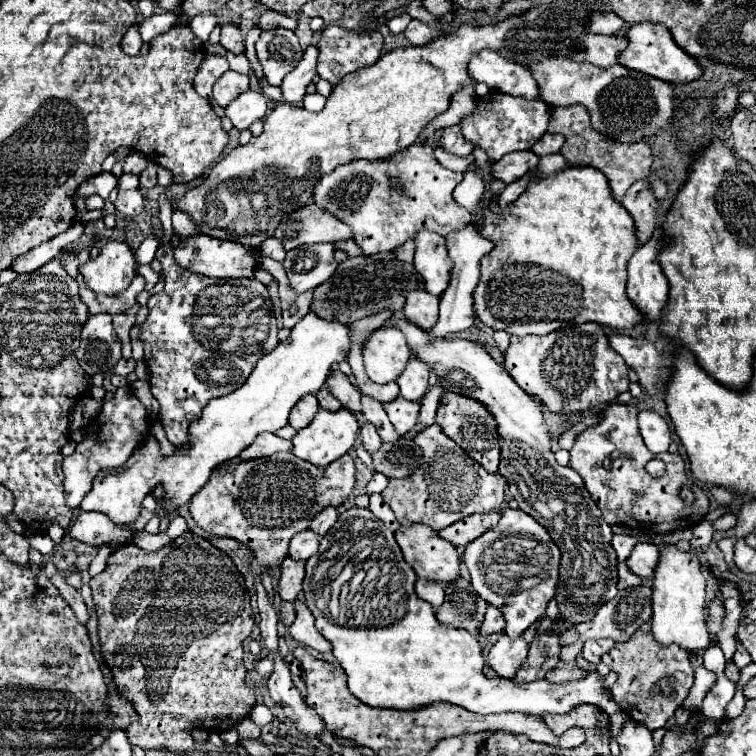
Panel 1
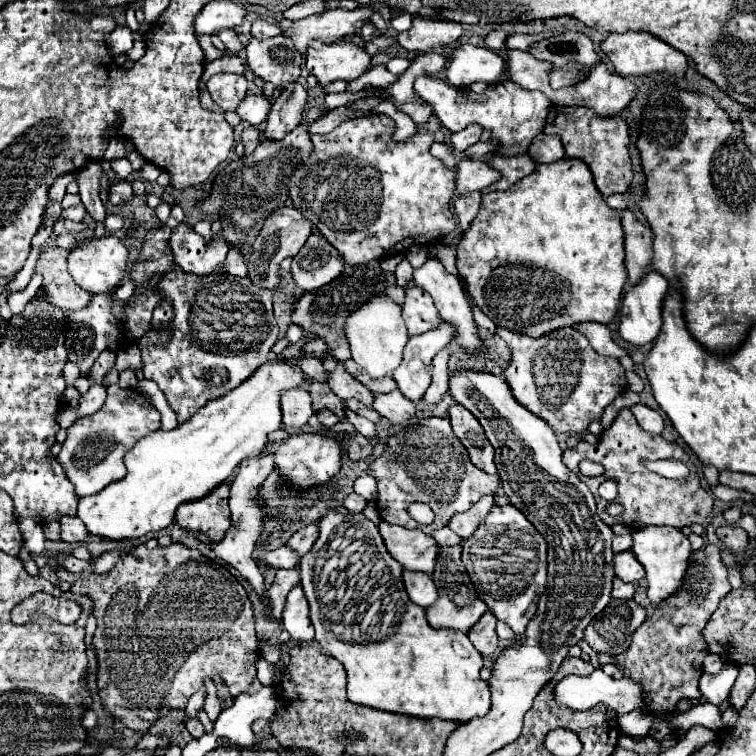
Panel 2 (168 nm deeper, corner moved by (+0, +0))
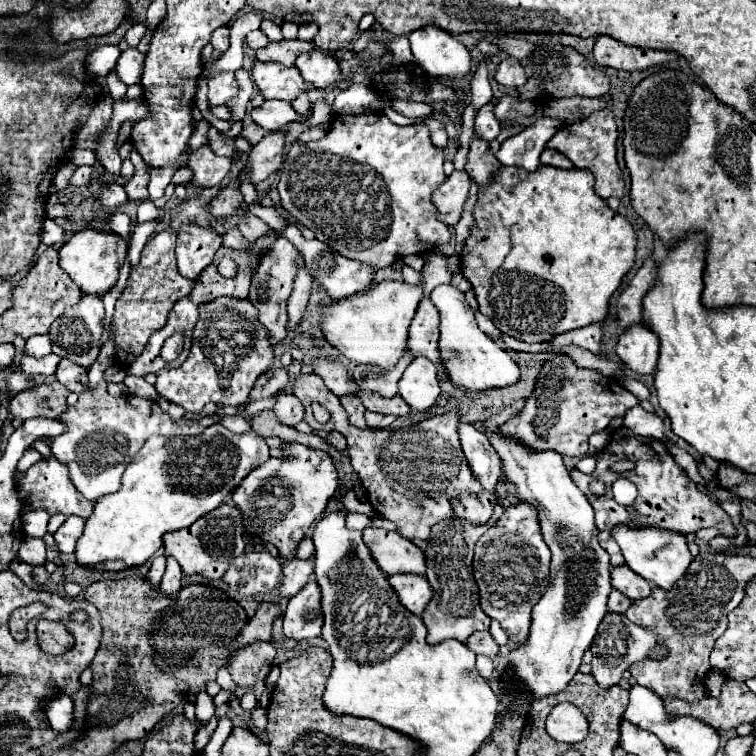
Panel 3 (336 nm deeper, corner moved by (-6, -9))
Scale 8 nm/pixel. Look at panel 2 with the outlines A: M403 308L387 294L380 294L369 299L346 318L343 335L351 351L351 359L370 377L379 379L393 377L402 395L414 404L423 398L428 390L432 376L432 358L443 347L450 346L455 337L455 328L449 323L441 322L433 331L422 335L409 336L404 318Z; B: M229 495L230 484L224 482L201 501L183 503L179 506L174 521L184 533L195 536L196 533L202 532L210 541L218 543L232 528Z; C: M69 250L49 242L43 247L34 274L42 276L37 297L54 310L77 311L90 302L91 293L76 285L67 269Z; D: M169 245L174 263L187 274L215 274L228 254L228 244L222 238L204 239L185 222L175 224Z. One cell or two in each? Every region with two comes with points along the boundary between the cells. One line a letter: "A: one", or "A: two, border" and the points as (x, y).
A: two, border (409, 336), (403, 347), (401, 360), (391, 376)
B: one
C: one
D: one

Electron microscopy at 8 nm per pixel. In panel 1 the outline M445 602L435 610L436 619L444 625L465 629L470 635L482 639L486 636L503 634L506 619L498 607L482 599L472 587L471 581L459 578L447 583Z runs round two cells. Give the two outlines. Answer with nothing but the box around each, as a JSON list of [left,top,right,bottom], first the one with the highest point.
[[435,578,488,639],[480,604,506,638]]

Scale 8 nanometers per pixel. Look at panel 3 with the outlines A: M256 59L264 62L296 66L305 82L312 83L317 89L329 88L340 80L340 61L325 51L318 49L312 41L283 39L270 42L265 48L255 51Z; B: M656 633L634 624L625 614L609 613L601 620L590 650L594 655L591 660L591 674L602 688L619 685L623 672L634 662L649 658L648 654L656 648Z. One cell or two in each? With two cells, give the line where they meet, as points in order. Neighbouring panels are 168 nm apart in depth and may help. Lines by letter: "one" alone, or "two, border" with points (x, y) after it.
A: two, border (319, 49), (311, 49), (300, 53), (295, 58), (294, 65)
B: one

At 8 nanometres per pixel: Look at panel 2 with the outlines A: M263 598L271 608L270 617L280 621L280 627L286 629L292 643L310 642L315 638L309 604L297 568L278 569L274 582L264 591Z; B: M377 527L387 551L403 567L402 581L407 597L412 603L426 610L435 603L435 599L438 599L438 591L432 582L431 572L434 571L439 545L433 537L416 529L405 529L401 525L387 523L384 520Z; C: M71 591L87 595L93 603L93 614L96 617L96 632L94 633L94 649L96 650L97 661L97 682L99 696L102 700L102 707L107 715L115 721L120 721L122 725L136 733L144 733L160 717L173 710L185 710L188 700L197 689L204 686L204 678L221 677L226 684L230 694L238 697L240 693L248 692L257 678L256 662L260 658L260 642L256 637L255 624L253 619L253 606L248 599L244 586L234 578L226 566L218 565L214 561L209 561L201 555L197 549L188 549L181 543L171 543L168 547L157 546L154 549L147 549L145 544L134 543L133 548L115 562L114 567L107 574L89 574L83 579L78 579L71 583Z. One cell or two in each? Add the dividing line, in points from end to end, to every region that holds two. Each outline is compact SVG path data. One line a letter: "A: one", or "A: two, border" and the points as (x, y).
A: two, border (299, 584), (297, 583), (286, 595), (285, 602), (282, 605), (280, 620)
B: two, border (403, 569), (418, 570), (430, 574)
C: one

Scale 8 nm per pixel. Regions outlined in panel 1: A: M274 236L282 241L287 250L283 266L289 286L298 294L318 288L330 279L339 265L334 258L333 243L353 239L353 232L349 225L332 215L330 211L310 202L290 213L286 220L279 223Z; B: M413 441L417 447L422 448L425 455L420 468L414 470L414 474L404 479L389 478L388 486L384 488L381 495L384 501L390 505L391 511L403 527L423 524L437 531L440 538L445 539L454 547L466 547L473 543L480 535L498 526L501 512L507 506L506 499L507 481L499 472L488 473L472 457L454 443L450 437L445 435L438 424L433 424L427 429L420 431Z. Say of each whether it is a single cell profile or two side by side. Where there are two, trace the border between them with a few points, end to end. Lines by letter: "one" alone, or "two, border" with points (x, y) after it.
A: two, border (332, 244), (327, 242), (304, 243), (287, 250)
B: two, border (500, 512), (490, 510), (488, 512), (474, 513), (459, 518), (437, 531)

